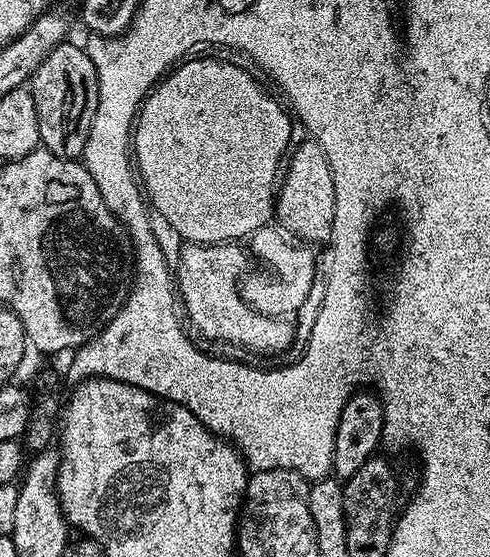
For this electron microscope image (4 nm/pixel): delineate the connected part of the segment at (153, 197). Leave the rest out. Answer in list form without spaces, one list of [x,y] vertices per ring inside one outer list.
[[[192,58],[182,61],[172,72],[166,73],[165,77],[149,91],[145,101],[142,102],[135,119],[135,129],[131,134],[131,146],[135,151],[135,170],[152,209],[156,213],[158,210],[162,220],[179,237],[185,238],[181,240],[189,244],[233,244],[241,240],[237,238],[248,239],[261,226],[270,225],[271,219],[274,217],[275,187],[279,182],[279,171],[282,169],[283,159],[290,149],[289,144],[294,141],[292,124],[287,110],[277,110],[277,106],[273,106],[273,102],[269,102],[269,98],[265,98],[265,94],[261,94],[261,90],[257,90],[257,86],[253,86],[253,82],[249,82],[249,78],[245,78],[243,68],[235,68],[235,64],[222,59],[220,62],[217,58]]]

